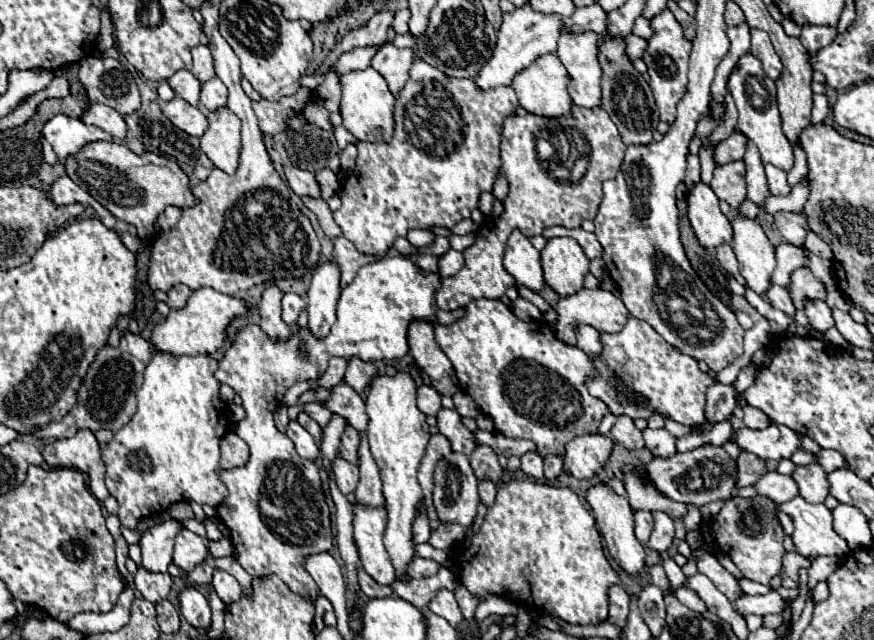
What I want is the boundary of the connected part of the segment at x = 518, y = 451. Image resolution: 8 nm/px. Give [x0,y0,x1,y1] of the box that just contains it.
[475,431,537,457]

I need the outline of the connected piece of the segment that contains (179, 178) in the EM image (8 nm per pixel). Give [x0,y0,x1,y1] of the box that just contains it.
[61,141,195,241]

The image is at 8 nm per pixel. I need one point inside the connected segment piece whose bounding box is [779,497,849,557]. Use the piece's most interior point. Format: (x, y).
(813, 536)

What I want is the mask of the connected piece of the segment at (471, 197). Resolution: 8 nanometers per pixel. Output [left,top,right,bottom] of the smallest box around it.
[333,59,517,255]

